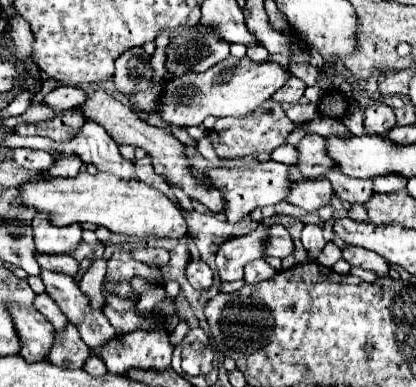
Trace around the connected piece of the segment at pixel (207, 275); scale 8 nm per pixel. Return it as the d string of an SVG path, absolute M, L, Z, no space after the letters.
M190 260L188 266L186 266L186 280L196 290L206 290L206 288L210 288L214 276L212 276L212 270L208 268L206 262L202 262L202 260Z

